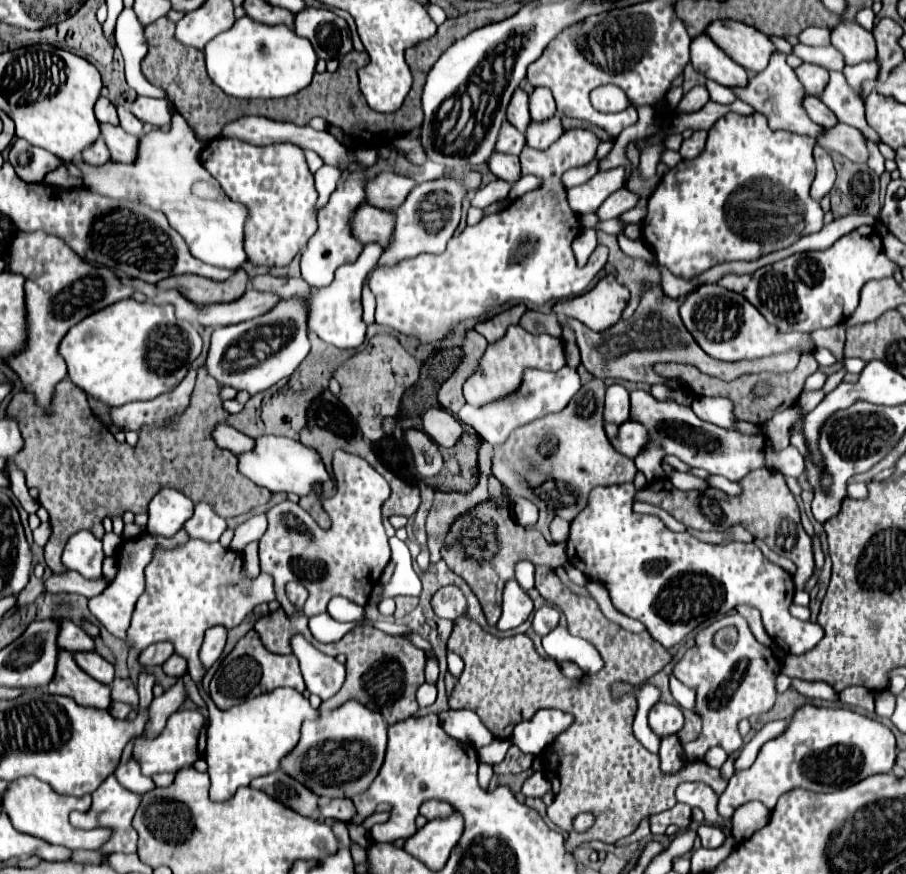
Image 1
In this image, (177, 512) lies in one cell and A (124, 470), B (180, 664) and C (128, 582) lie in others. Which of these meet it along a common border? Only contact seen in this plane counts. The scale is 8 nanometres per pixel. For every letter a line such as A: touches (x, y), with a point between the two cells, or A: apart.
A: touches (172, 488)
B: apart
C: touches (163, 536)

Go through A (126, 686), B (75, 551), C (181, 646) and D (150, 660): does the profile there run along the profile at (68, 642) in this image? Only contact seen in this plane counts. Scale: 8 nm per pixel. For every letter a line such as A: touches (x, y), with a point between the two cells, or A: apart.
A: apart
B: apart
C: apart
D: apart

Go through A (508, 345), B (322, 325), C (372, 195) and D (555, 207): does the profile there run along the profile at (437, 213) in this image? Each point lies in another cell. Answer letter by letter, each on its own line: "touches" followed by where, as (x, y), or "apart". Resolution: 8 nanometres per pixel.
A: apart
B: touches (378, 257)
C: touches (405, 196)
D: touches (419, 254)

